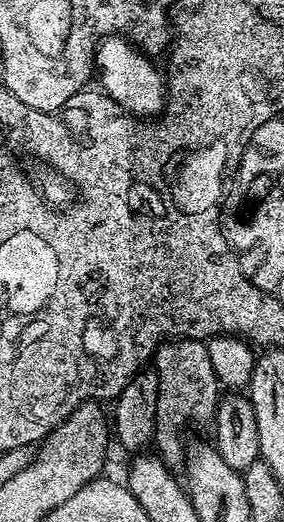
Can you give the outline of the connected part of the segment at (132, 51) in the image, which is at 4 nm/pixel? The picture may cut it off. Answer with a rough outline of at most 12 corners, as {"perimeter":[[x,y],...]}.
{"perimeter":[[122,36],[95,47],[102,93],[129,114],[155,116],[165,78]]}

